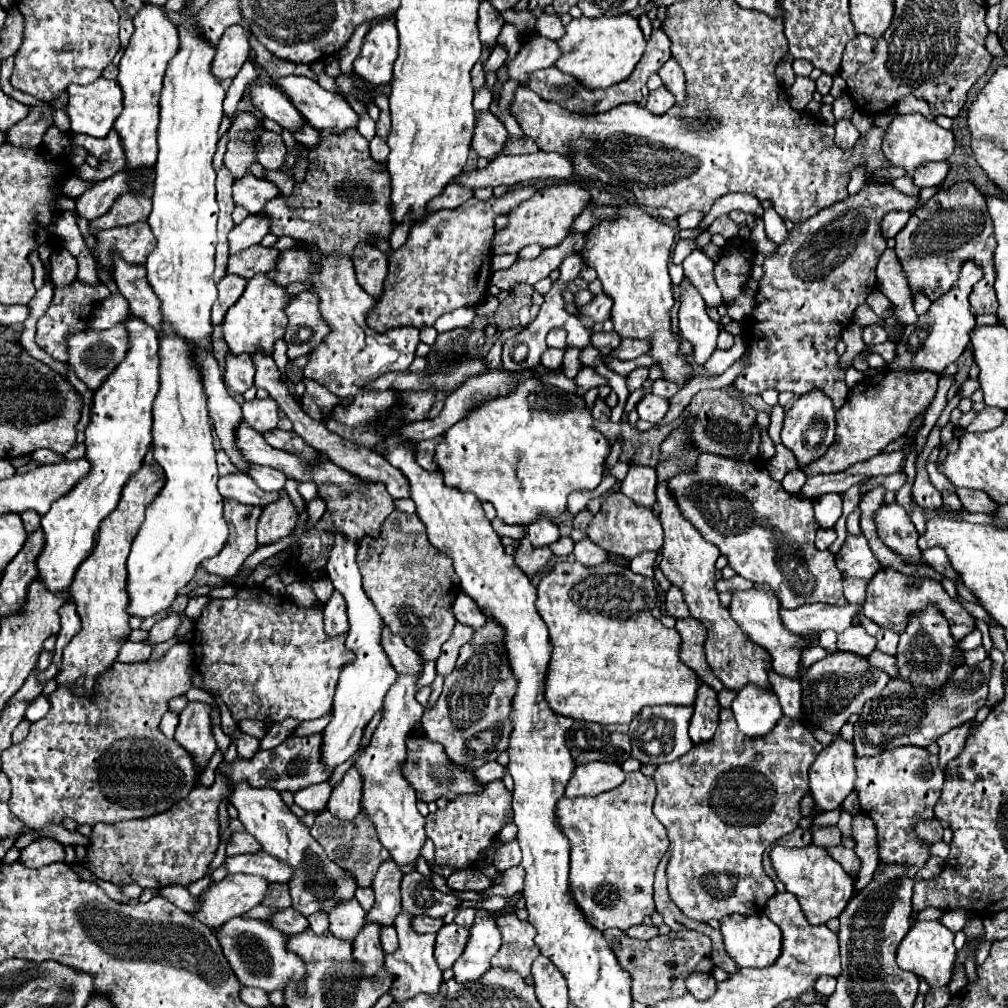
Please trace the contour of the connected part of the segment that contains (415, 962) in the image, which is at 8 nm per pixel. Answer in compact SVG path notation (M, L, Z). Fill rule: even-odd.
M400 913L396 917L396 925L394 927L398 931L400 947L398 947L398 951L386 955L386 969L394 977L394 983L392 983L388 993L398 1003L408 1001L408 999L412 999L418 993L426 993L426 995L438 993L440 983L442 983L442 971L440 971L440 967L438 967L438 963L434 959L434 939L436 939L436 935L434 933L430 933L430 935L414 933L410 929L410 915L408 913Z

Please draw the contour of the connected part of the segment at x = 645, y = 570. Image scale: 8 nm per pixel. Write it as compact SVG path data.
M656 551L656 553L642 553L642 555L638 555L638 557L634 557L634 559L630 561L630 569L632 569L634 573L638 573L638 575L644 575L644 577L654 579L652 567L654 567L658 555L660 555L660 551Z

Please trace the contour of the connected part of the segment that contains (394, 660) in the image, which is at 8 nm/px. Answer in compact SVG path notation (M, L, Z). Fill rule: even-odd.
M386 625L382 627L382 649L398 673L418 673L418 669L422 669L422 665L418 665L418 653L412 651L402 637L392 633Z

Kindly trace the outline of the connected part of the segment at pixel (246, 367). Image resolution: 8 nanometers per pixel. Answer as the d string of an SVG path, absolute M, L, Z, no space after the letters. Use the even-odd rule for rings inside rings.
M226 353L224 357L224 383L228 389L236 393L244 393L254 383L254 365L248 355L234 355Z

